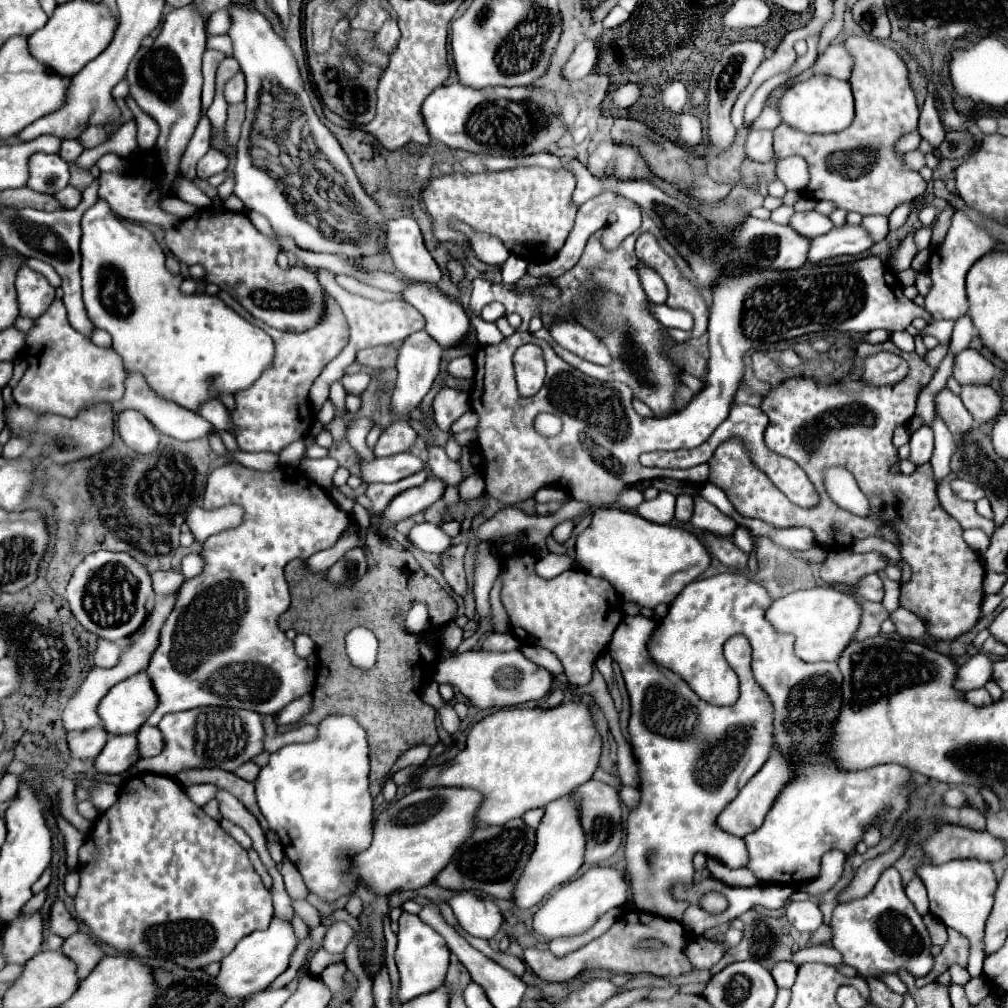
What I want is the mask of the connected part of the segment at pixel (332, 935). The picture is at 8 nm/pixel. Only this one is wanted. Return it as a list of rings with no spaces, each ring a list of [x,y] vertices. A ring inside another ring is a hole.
[[[331,922],[327,926],[327,930],[325,930],[323,948],[327,952],[331,952],[331,954],[341,954],[351,938],[353,938],[353,930],[351,930],[349,924],[345,924],[345,922]]]

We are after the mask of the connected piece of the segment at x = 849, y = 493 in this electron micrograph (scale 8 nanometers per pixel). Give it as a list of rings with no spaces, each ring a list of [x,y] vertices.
[[[843,466],[825,468],[823,486],[825,486],[825,492],[829,494],[829,498],[837,506],[841,506],[857,516],[871,516],[873,514],[869,498],[861,492],[853,474],[847,472],[847,468],[843,468]]]

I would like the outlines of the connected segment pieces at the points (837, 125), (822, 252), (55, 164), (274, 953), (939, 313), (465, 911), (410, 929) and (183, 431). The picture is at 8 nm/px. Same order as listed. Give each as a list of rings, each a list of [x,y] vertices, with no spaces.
[[[811,76],[805,82],[795,84],[779,100],[781,124],[805,134],[835,134],[845,130],[853,122],[853,94],[847,80],[837,80],[831,76]]]
[[[843,224],[823,236],[813,238],[809,242],[807,260],[811,264],[819,264],[827,258],[835,258],[843,254],[859,254],[865,252],[871,244],[873,240],[867,236],[867,232],[863,232],[863,226]]]
[[[37,152],[29,158],[29,182],[27,186],[53,194],[69,184],[69,166],[59,154],[43,154]]]
[[[273,918],[267,930],[259,930],[259,932],[245,936],[235,946],[235,950],[221,960],[219,974],[215,976],[217,990],[225,998],[245,998],[259,990],[265,990],[281,972],[287,970],[289,956],[293,954],[295,946],[297,946],[297,940],[293,934],[293,926],[283,924],[283,920]]]
[[[955,212],[945,242],[931,254],[929,260],[929,276],[933,280],[933,286],[925,296],[925,308],[933,318],[957,320],[957,316],[967,314],[969,302],[965,296],[965,274],[971,268],[971,264],[989,250],[993,250],[993,246],[995,240],[981,226],[973,224],[963,212]]]
[[[463,890],[455,893],[449,900],[461,928],[477,938],[491,940],[503,924],[501,910],[491,902],[483,899],[471,891]]]
[[[403,912],[399,918],[397,938],[399,938],[399,944],[395,950],[395,962],[401,976],[401,988],[397,994],[399,1002],[407,1002],[423,992],[431,992],[439,988],[445,980],[445,972],[449,966],[449,948],[445,940],[435,930],[427,928],[427,924],[419,920],[419,916],[409,912]]]
[[[127,372],[125,376],[125,398],[121,402],[117,402],[117,408],[119,410],[125,410],[125,408],[133,408],[133,410],[139,410],[143,412],[153,424],[155,428],[161,432],[161,434],[167,434],[171,438],[177,438],[177,440],[197,440],[197,438],[207,438],[211,436],[211,432],[217,432],[215,426],[211,422],[207,422],[205,418],[201,418],[199,414],[195,414],[193,410],[187,410],[179,404],[173,404],[171,400],[163,400],[143,378],[143,374],[139,372]]]

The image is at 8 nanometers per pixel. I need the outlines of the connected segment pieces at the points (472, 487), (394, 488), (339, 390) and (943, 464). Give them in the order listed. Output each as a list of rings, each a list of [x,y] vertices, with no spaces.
[[[475,474],[475,476],[467,478],[467,480],[459,486],[459,494],[461,494],[463,498],[475,498],[475,496],[479,496],[479,494],[483,492],[483,488],[485,488],[483,480]]]
[[[423,470],[423,472],[415,474],[415,476],[403,478],[403,480],[399,480],[399,482],[393,482],[393,484],[381,484],[381,482],[367,484],[365,496],[371,500],[369,518],[371,518],[371,520],[379,518],[379,516],[387,510],[387,506],[391,504],[391,500],[393,500],[397,494],[401,494],[401,492],[405,492],[405,490],[413,488],[413,486],[423,484],[423,480],[425,480],[425,478],[427,478],[427,470]]]
[[[335,382],[335,384],[331,386],[331,392],[329,392],[329,402],[331,402],[335,408],[339,408],[339,416],[335,416],[335,418],[343,418],[343,416],[347,414],[345,396],[347,396],[347,392],[345,392],[345,388],[341,386],[341,382]]]
[[[939,416],[933,422],[933,432],[935,432],[935,452],[931,458],[931,466],[935,472],[935,482],[939,486],[943,482],[943,478],[949,476],[949,472],[951,472],[949,460],[955,452],[955,440],[953,440],[953,434],[943,424],[943,420],[939,420]]]

